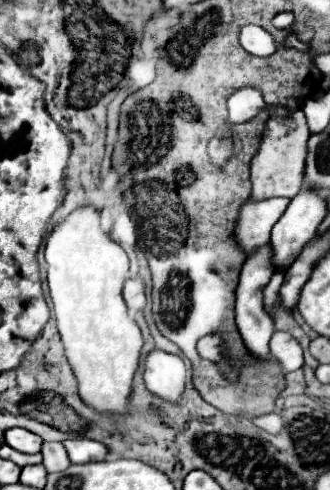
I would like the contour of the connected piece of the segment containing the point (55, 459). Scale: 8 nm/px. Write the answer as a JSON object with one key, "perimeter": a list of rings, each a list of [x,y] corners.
{"perimeter":[[[44,443],[42,445],[42,455],[44,455],[42,465],[46,467],[48,473],[62,471],[62,469],[70,467],[70,459],[68,459],[68,453],[66,453],[62,443]]]}

